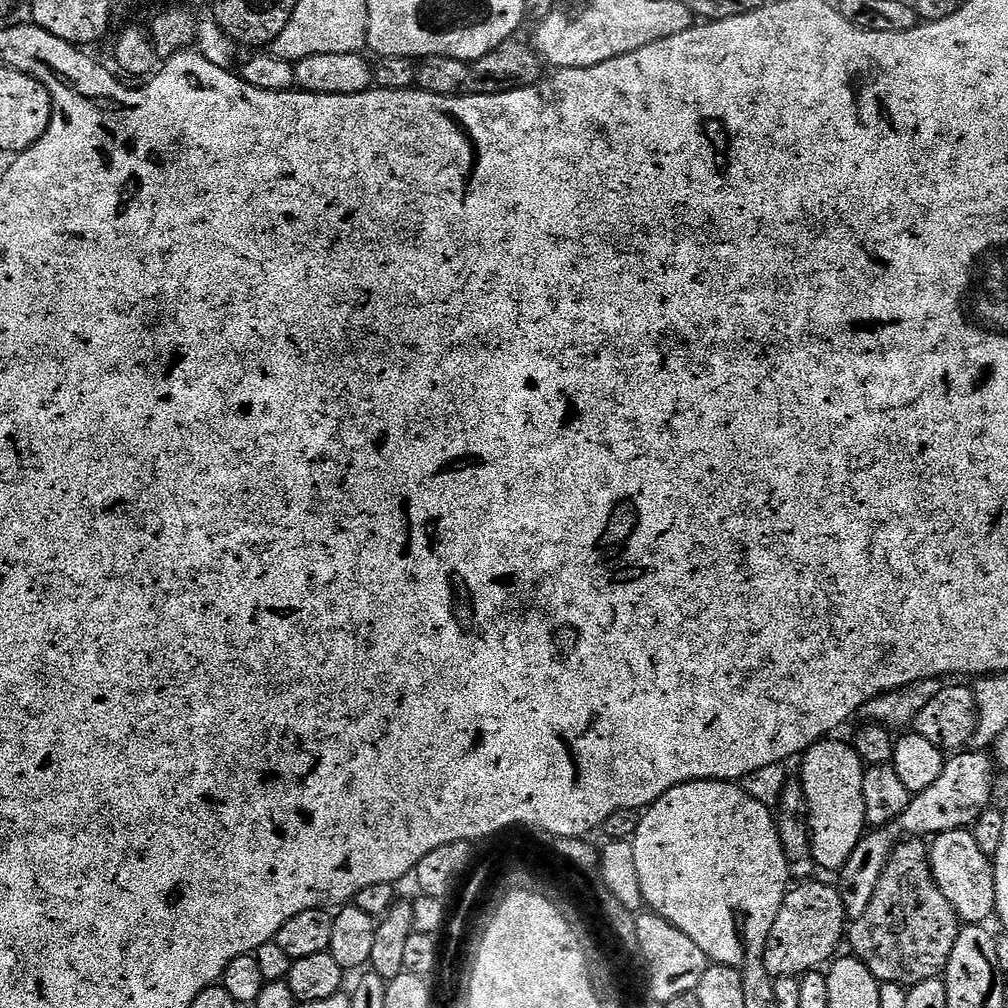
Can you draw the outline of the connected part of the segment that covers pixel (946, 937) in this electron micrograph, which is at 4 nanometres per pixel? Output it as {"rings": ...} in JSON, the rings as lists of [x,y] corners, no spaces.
{"rings":[[[927,859],[920,860],[913,868],[908,868],[905,872],[893,872],[888,870],[884,873],[880,880],[879,888],[873,896],[873,900],[870,901],[867,907],[860,912],[860,921],[856,925],[851,925],[850,928],[850,940],[852,936],[852,948],[851,951],[854,953],[857,960],[863,960],[866,967],[873,972],[877,980],[883,982],[885,985],[888,984],[906,984],[905,986],[913,986],[922,984],[924,980],[930,980],[934,978],[940,978],[945,975],[948,963],[950,962],[950,954],[954,950],[956,945],[956,939],[960,933],[962,927],[962,921],[959,916],[956,915],[954,906],[946,898],[944,891],[940,889],[940,885],[930,867]]]}

